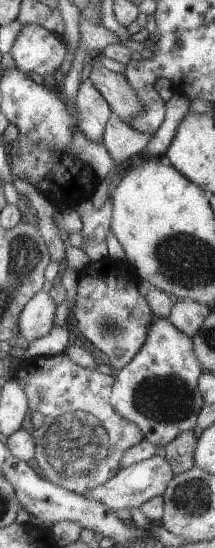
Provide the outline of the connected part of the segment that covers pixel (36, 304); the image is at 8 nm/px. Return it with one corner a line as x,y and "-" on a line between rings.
43,290
37,292
23,308
19,318
20,334
32,342
56,330
54,319
57,305

